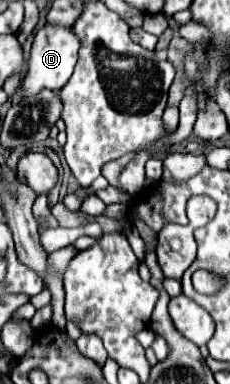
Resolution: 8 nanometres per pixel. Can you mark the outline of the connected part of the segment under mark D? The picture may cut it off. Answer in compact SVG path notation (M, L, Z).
M51 23L41 27L37 31L33 47L31 47L29 69L27 69L23 83L21 83L23 85L21 97L37 95L41 89L61 89L73 73L73 67L77 63L77 51L79 51L79 39L75 37L75 33L71 33L71 27L51 25Z

